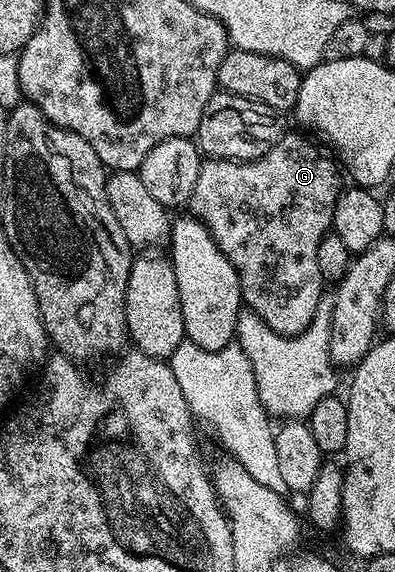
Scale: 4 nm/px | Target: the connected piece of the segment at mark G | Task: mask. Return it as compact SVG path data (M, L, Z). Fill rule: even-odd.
M284 133L278 144L252 162L205 157L200 163L198 184L194 184L194 192L186 204L187 209L192 209L191 217L208 229L220 251L234 264L240 277L243 305L253 310L271 330L287 338L296 337L308 327L320 299L325 297L326 283L322 272L318 272L318 244L332 230L334 208L342 193L342 170L337 159L327 158L311 142L311 137L300 134Z

